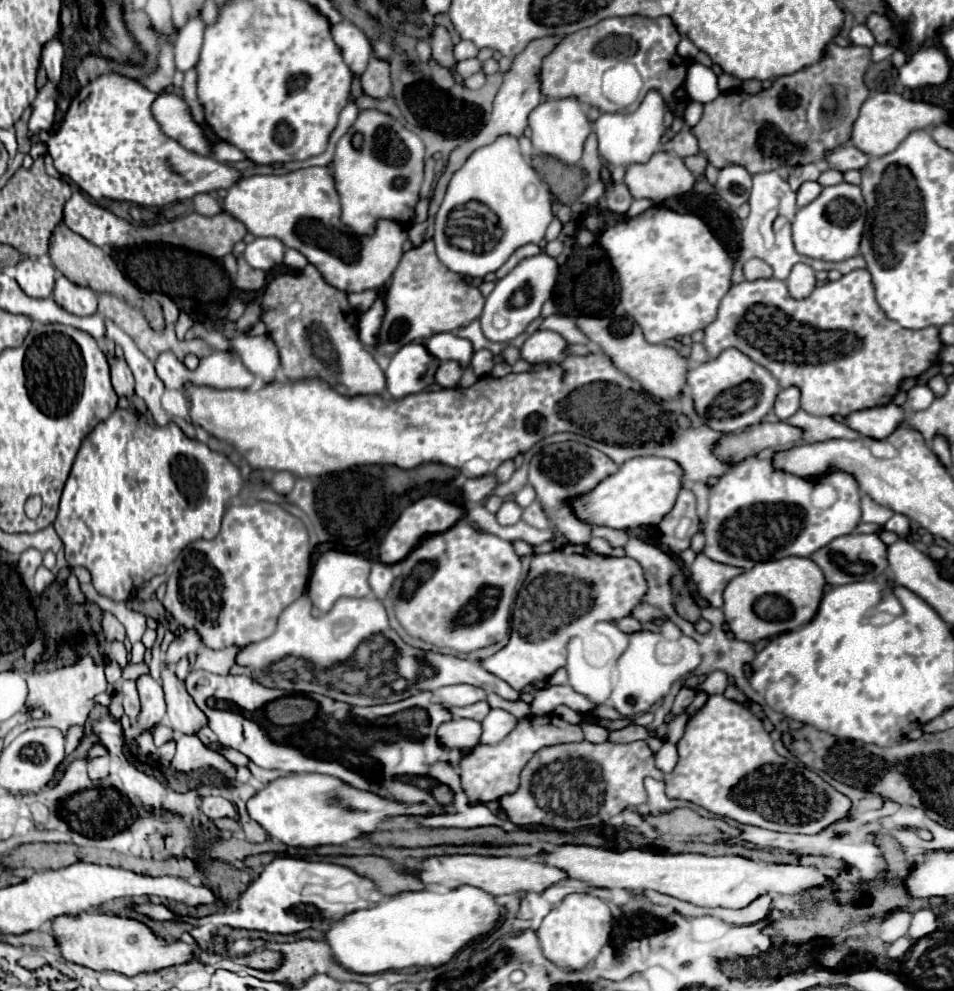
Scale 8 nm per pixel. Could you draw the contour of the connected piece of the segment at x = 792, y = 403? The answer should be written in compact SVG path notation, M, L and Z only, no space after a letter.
M796 387L782 389L778 393L776 405L774 405L774 413L778 415L778 419L780 421L790 419L798 409L800 409L800 389L796 389Z

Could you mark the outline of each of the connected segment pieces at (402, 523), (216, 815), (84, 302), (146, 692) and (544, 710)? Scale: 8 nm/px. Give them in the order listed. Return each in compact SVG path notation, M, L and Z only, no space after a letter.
M434 495L422 497L416 503L409 504L394 521L390 531L386 533L384 541L380 545L380 561L388 563L388 565L404 561L404 557L408 557L410 549L414 549L424 535L436 535L436 533L448 531L452 525L456 525L456 521L460 521L464 517L464 512L464 508L462 509L456 503L444 501Z
M204 797L202 799L202 811L210 819L220 819L220 817L236 819L236 807L224 797Z
M56 275L54 299L60 307L74 315L94 315L98 311L98 297L90 287L80 287L64 275Z
M148 673L140 675L136 679L136 689L140 695L142 713L140 713L135 724L124 729L126 742L137 739L145 730L162 723L162 719L166 715L164 693L162 693L162 685L158 681L154 681Z
M548 685L544 689L534 691L532 695L532 713L538 717L546 717L550 713L554 713L554 709L558 705L568 705L570 709L578 711L578 713L586 713L592 711L594 703L588 701L584 695L576 693L570 685L558 687L558 685Z

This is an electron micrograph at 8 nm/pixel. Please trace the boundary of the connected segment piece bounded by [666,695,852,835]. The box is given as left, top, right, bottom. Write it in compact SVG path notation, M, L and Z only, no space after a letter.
M708 695L706 705L688 719L686 731L678 741L678 757L678 765L666 777L666 795L672 799L686 799L714 815L734 819L742 825L756 825L780 833L816 835L830 823L846 817L852 805L846 795L822 781L814 771L780 757L762 721L746 709L746 705L730 701L724 695Z

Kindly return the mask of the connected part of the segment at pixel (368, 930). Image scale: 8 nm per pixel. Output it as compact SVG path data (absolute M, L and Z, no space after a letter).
M460 885L456 889L402 891L380 899L370 909L348 913L332 921L324 937L334 959L354 973L382 973L404 967L438 967L452 959L468 941L486 935L504 909L494 903L494 897L482 889Z

